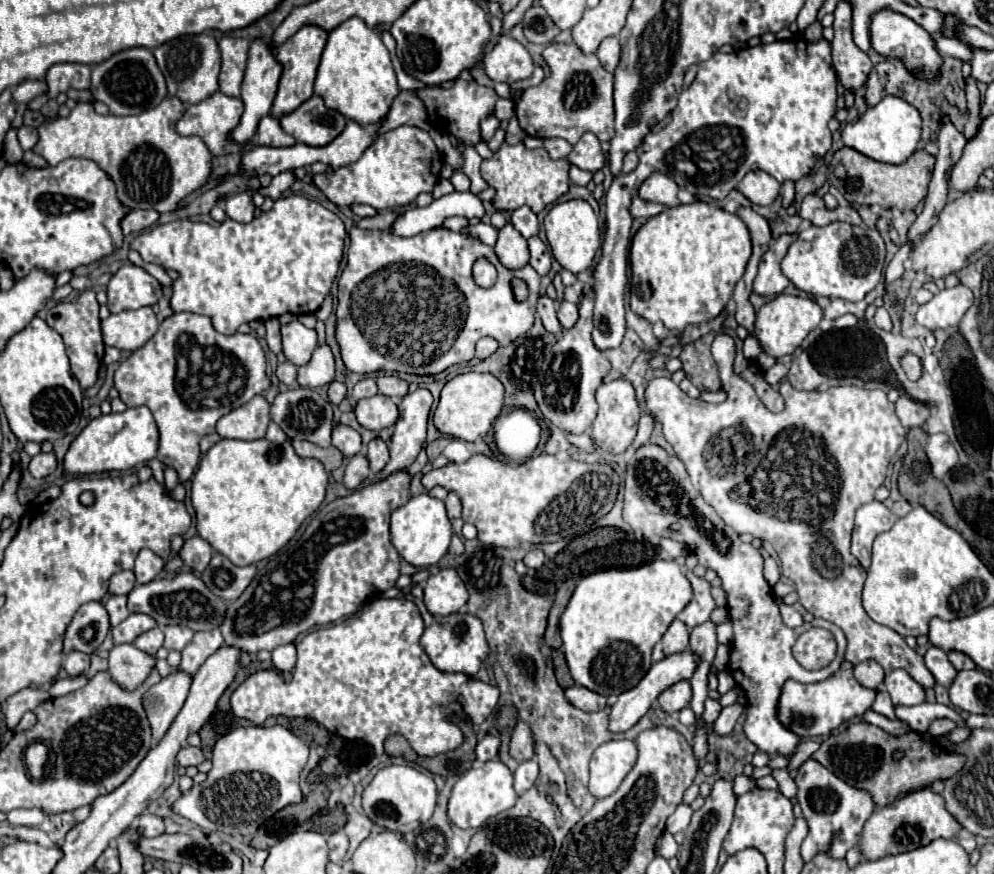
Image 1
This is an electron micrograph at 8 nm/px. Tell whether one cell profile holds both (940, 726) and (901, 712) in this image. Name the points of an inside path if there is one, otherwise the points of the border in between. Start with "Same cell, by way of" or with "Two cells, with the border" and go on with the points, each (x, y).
Two cells, with the border (927, 732), (930, 723), (936, 719), (951, 719), (957, 723), (957, 726)

